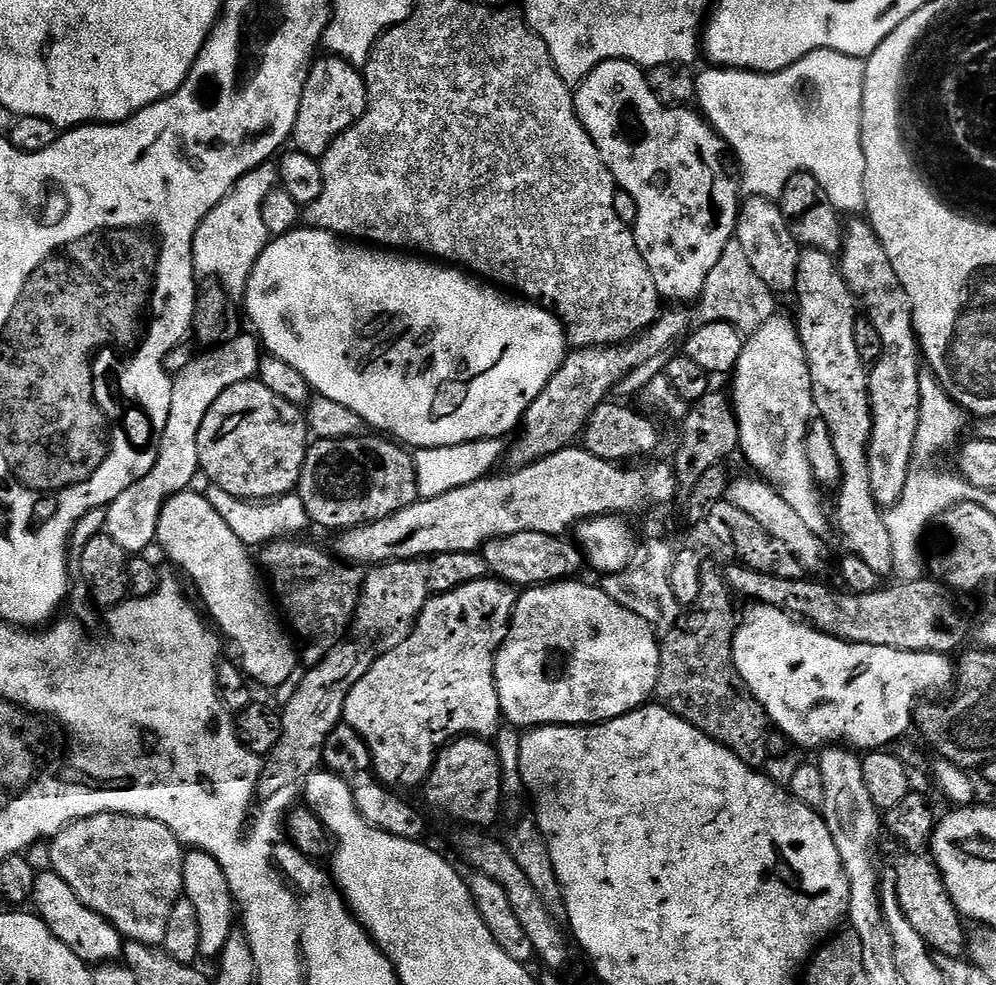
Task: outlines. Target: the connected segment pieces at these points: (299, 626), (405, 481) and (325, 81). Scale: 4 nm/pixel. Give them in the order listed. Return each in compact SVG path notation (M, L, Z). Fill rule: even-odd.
M281 538L263 545L260 556L258 552L258 564L266 573L271 595L298 645L303 663L305 660L305 665L311 666L322 662L351 628L364 585L364 572L331 551L328 553L300 539L304 538Z
M380 434L316 440L309 447L302 466L298 495L313 525L343 530L357 524L371 524L416 503L416 462L407 447Z
M322 56L306 73L298 118L290 137L295 151L317 158L322 158L333 142L346 130L350 130L350 126L357 124L368 109L368 87L363 71L340 56Z

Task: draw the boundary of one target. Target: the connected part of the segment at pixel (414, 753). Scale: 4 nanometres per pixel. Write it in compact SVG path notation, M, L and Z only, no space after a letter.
M485 578L466 582L466 586L458 586L449 592L433 595L426 602L420 617L416 619L416 625L412 628L409 636L397 648L379 656L374 662L374 666L370 666L370 670L366 670L366 674L362 678L358 678L354 690L350 690L350 694L346 698L343 723L354 726L354 730L358 730L358 734L362 734L362 738L372 755L375 775L383 783L396 790L408 790L404 788L412 788L415 784L417 786L423 785L431 774L436 756L444 745L452 743L457 736L492 738L492 735L499 730L500 724L502 725L502 713L498 702L498 690L496 689L496 651L500 648L500 643L503 642L504 637L508 635L508 625L512 622L512 611L516 608L517 599L517 589L507 580L499 578Z

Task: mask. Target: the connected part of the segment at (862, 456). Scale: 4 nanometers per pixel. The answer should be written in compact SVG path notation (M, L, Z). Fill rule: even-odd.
M817 248L801 251L794 299L797 304L794 323L808 359L814 412L826 422L826 430L830 430L842 466L836 516L834 512L835 531L836 528L840 531L848 547L845 549L851 555L862 558L874 574L888 578L894 572L894 550L884 512L874 502L874 490L870 490L868 444L872 440L872 403L868 397L869 369L854 342L858 301L840 273L840 265L833 253Z

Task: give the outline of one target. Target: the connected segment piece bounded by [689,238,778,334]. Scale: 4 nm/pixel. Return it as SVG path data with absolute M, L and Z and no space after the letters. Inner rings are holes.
M733 238L726 244L722 257L718 258L717 265L710 270L710 275L706 278L703 294L696 306L698 308L694 308L689 317L689 327L701 328L722 321L733 325L740 332L751 334L777 313L776 300L776 294L755 273L742 242Z

